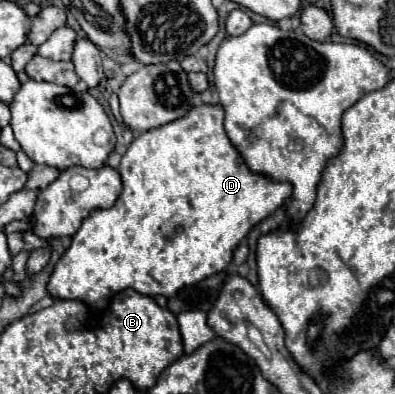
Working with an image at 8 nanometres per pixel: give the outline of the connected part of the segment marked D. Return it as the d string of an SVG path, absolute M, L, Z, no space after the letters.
M202 103L192 107L184 119L150 129L130 143L118 167L124 183L120 197L110 209L90 211L88 219L84 219L72 237L70 249L62 255L50 277L50 295L82 301L94 313L100 313L114 293L128 287L150 297L174 297L182 287L200 283L230 267L234 247L256 223L272 215L292 195L292 185L250 171L228 139L222 121L222 105Z

